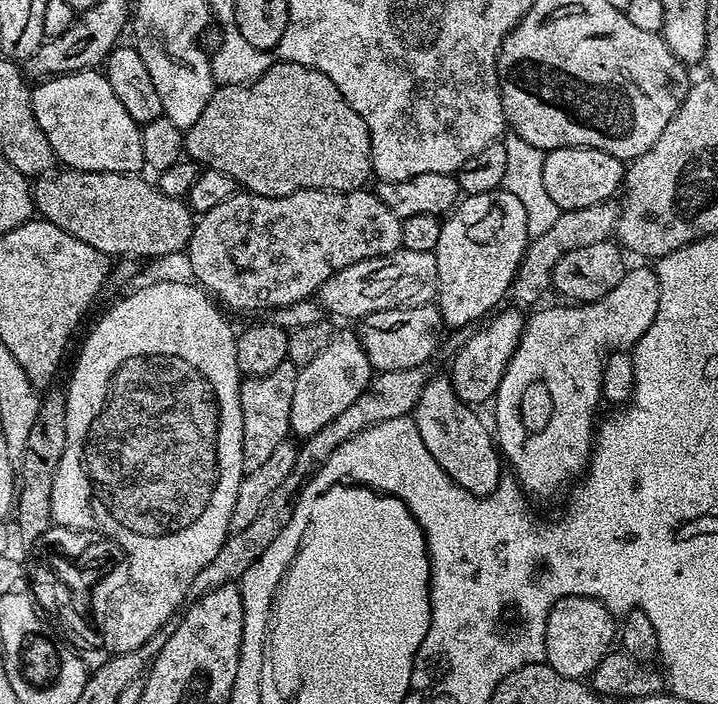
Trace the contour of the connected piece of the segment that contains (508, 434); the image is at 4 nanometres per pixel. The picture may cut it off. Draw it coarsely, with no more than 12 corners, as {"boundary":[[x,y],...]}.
{"boundary":[[651,267],[525,319],[494,440],[529,497],[583,477],[603,366],[658,314]]}

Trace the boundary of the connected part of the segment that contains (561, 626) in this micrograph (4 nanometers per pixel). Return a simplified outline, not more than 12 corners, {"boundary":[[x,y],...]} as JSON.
{"boundary":[[564,596],[544,624],[544,660],[583,679],[608,654],[616,620]]}

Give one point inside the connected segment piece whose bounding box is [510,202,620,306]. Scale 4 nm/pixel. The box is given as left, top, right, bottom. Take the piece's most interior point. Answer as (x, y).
(576, 228)

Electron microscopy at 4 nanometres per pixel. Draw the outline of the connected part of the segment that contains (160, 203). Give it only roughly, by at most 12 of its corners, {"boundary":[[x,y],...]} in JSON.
{"boundary":[[45,174],[34,208],[110,258],[172,256],[194,213],[140,174]]}

